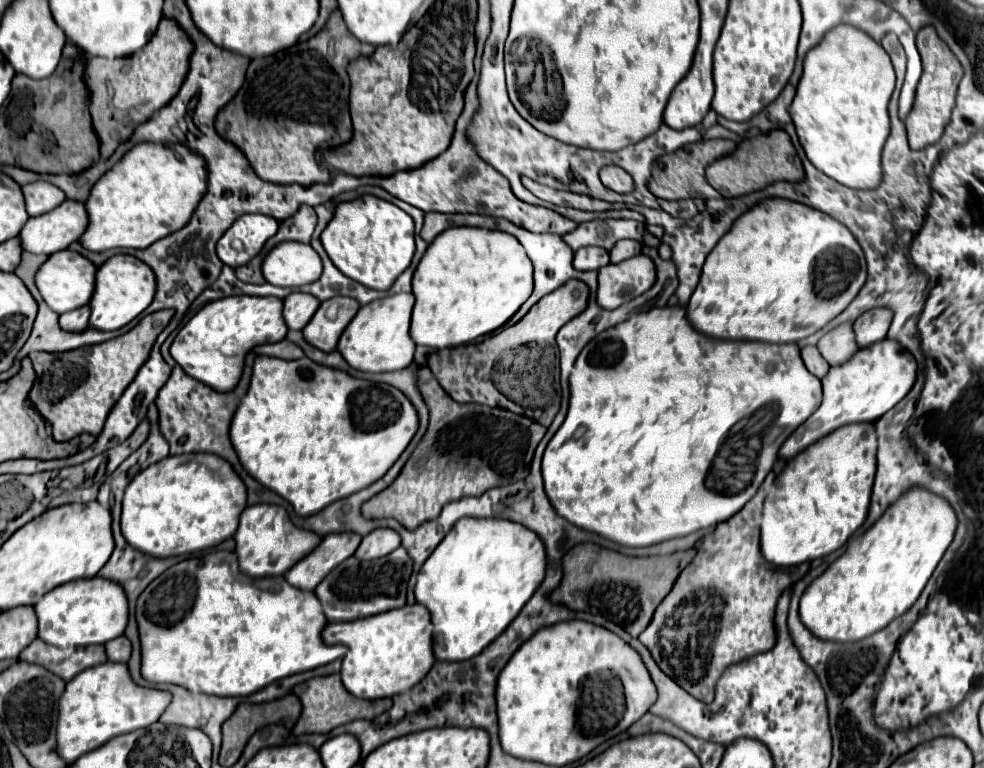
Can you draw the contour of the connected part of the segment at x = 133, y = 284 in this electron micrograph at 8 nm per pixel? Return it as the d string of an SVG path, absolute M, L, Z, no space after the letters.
M117 254L117 256L109 258L97 270L95 292L89 302L89 306L91 306L89 324L97 330L117 330L117 328L129 324L153 302L155 290L157 290L155 274L151 272L151 268L147 264L139 262L135 256L129 256L129 254Z

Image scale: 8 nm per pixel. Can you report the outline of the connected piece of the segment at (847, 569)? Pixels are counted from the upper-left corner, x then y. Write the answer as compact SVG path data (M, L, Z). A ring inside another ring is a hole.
M913 486L895 506L887 508L883 516L860 535L853 536L847 543L847 550L819 576L801 596L801 622L821 640L835 642L857 642L873 632L885 628L893 618L901 616L923 592L935 566L943 558L945 550L953 542L957 530L957 514L943 496L929 492L927 488Z

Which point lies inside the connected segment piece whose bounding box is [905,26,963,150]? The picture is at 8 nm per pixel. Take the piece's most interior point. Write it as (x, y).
(935, 97)

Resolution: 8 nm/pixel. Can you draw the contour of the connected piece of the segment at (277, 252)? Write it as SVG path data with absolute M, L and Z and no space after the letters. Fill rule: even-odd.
M277 244L263 262L263 276L275 286L303 286L319 280L323 264L309 244Z

